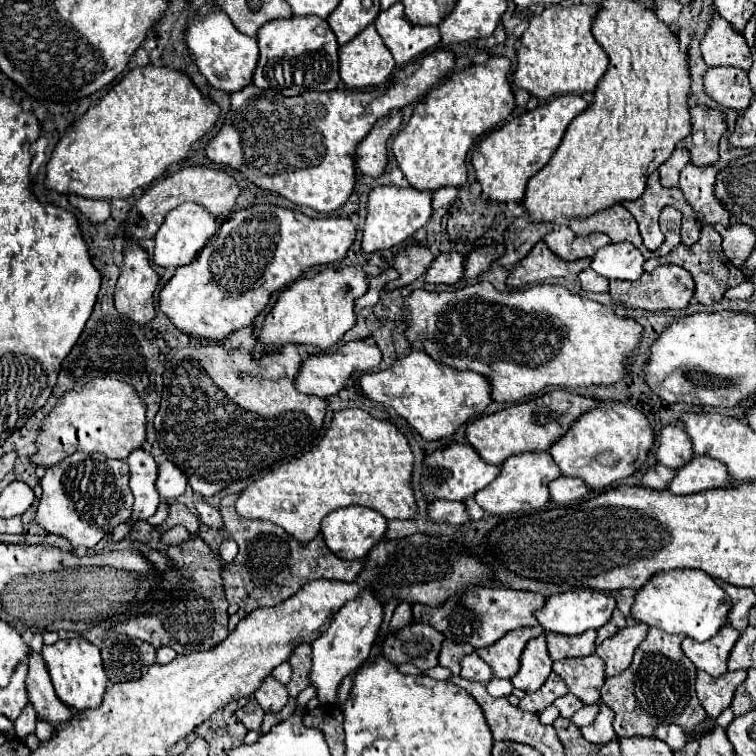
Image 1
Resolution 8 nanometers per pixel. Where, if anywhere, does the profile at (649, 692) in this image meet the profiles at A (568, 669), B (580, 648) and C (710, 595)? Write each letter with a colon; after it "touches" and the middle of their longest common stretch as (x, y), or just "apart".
A: touches (600, 688)
B: apart
C: touches (667, 631)

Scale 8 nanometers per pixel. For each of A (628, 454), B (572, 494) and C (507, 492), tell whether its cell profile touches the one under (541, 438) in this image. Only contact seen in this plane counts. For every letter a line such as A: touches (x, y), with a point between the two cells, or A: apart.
A: touches (570, 426)
B: apart
C: touches (521, 453)

